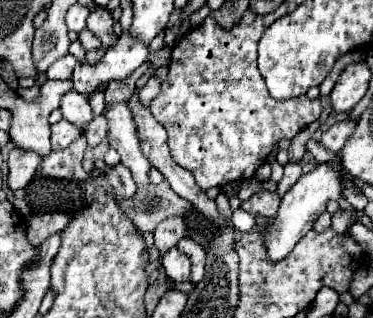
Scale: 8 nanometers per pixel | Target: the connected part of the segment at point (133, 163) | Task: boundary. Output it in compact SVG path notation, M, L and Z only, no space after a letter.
M110 104L104 110L108 120L108 142L120 154L120 162L130 168L134 182L138 186L148 184L150 162L142 156L142 148L138 144L138 136L134 132L134 120L126 104Z

